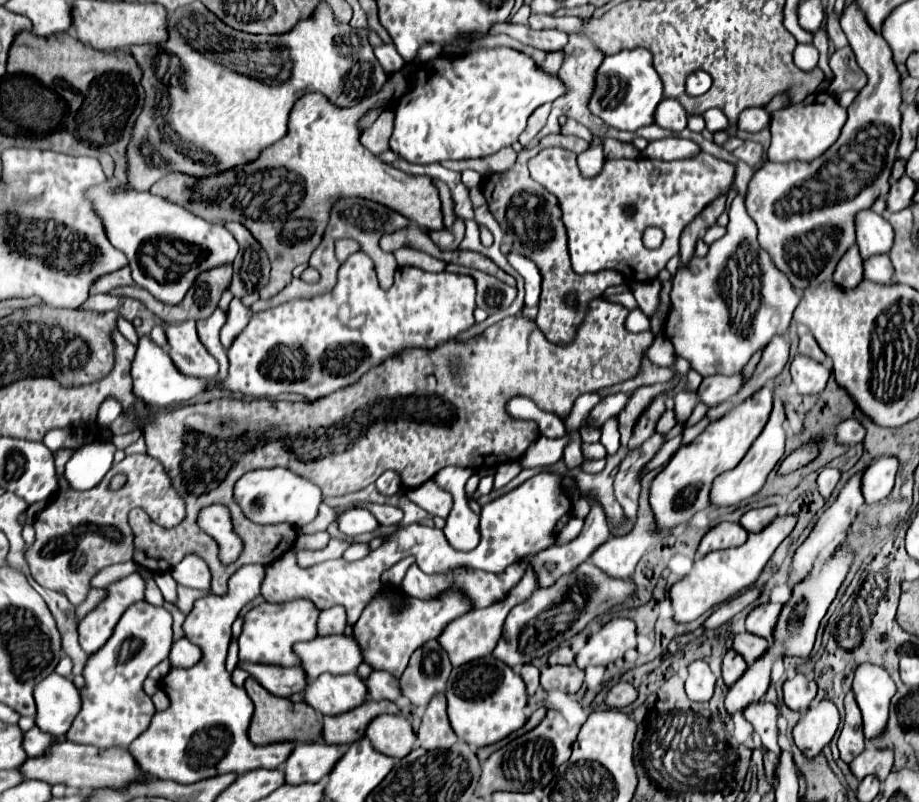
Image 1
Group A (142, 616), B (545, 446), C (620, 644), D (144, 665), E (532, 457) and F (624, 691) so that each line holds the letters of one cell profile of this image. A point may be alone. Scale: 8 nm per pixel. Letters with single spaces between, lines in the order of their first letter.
A D
B E
C
F

